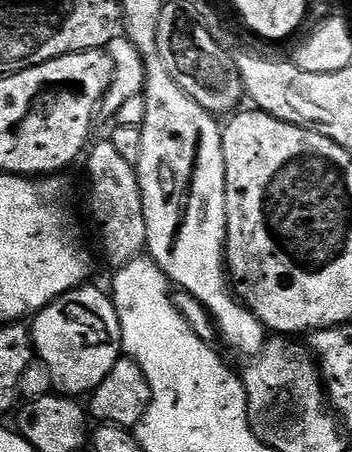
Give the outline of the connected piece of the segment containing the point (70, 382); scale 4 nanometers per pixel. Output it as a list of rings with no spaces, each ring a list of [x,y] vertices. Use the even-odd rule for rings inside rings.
[[[73,288],[53,300],[32,317],[33,350],[36,359],[47,362],[51,382],[58,393],[81,398],[111,374],[111,366],[122,359],[121,327],[110,293],[97,288]]]

